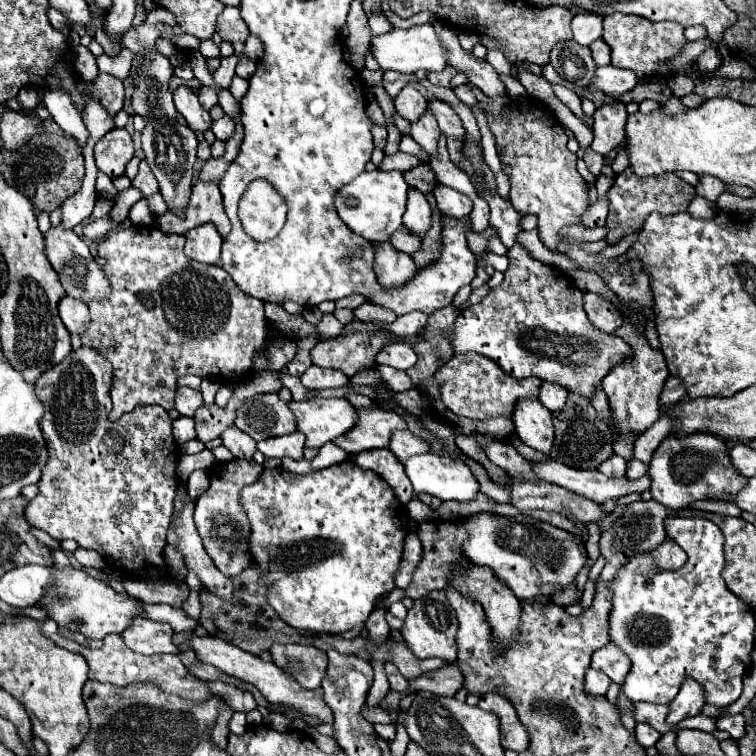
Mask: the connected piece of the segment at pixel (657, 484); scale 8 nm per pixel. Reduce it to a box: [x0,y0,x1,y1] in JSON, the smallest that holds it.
[649,434,747,510]

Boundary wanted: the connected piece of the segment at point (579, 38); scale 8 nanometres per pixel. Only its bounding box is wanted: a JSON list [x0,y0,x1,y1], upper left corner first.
[571,14,603,46]

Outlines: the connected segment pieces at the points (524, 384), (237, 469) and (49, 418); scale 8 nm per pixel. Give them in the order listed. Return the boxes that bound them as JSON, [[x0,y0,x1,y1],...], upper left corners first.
[[437,354,541,420],[195,460,263,578],[27,346,179,578]]

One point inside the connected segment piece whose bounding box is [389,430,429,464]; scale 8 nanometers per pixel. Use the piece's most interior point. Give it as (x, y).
(404, 445)

